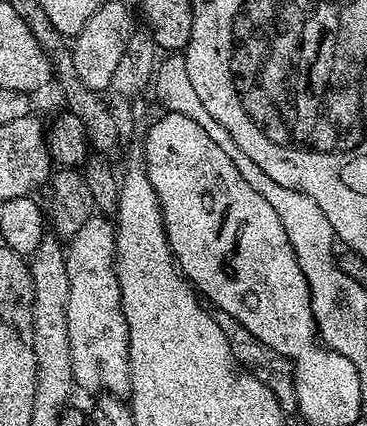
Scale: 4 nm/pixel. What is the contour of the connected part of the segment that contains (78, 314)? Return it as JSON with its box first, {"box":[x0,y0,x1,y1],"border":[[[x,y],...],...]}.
{"box":[65,216,129,396],"border":[[[94,216],[75,232],[75,236],[68,239],[67,249],[65,251],[67,260],[67,280],[69,281],[69,291],[67,292],[67,340],[69,341],[69,356],[71,358],[71,368],[73,369],[73,381],[78,387],[85,390],[99,390],[106,395],[121,396],[129,388],[129,329],[125,313],[121,307],[121,293],[119,292],[119,280],[117,279],[117,232],[114,223],[105,216]]]}

